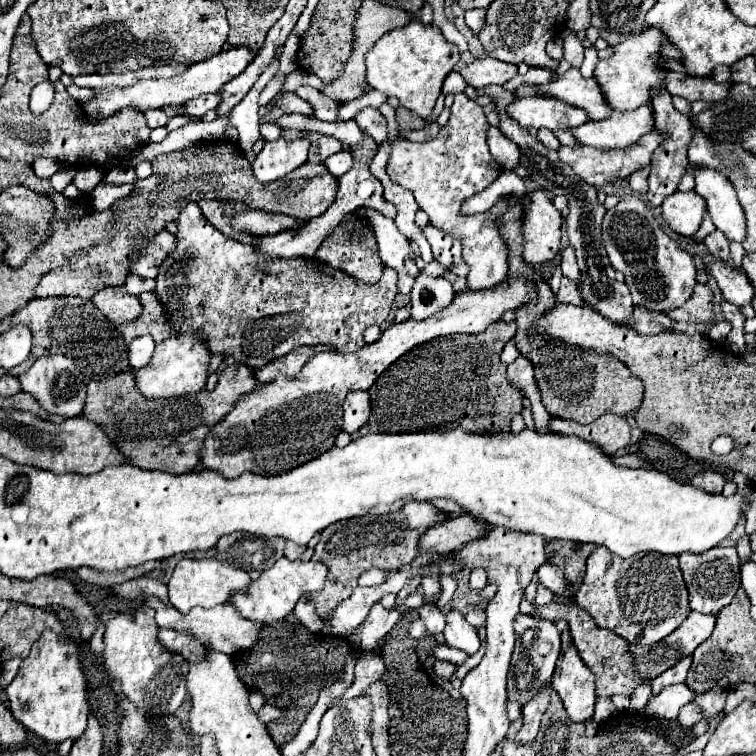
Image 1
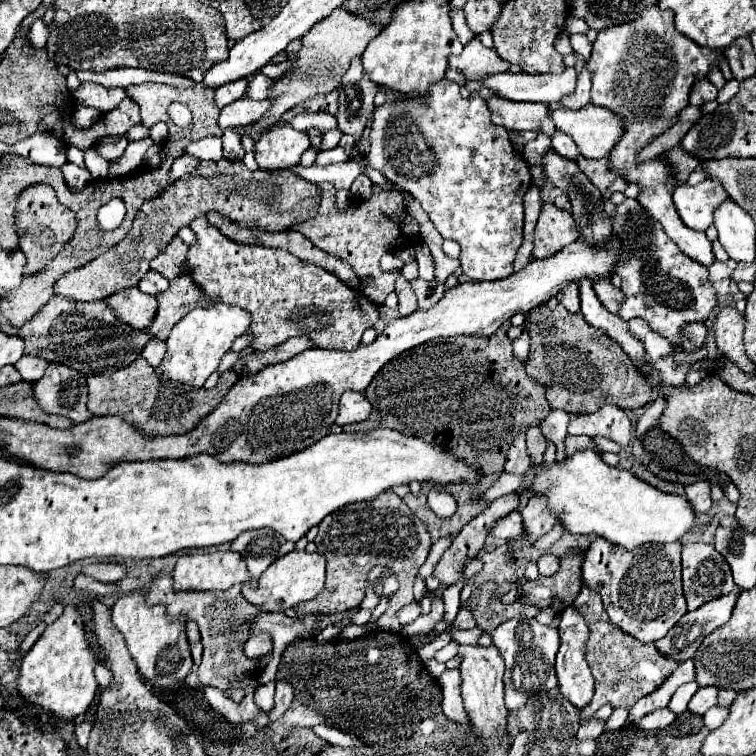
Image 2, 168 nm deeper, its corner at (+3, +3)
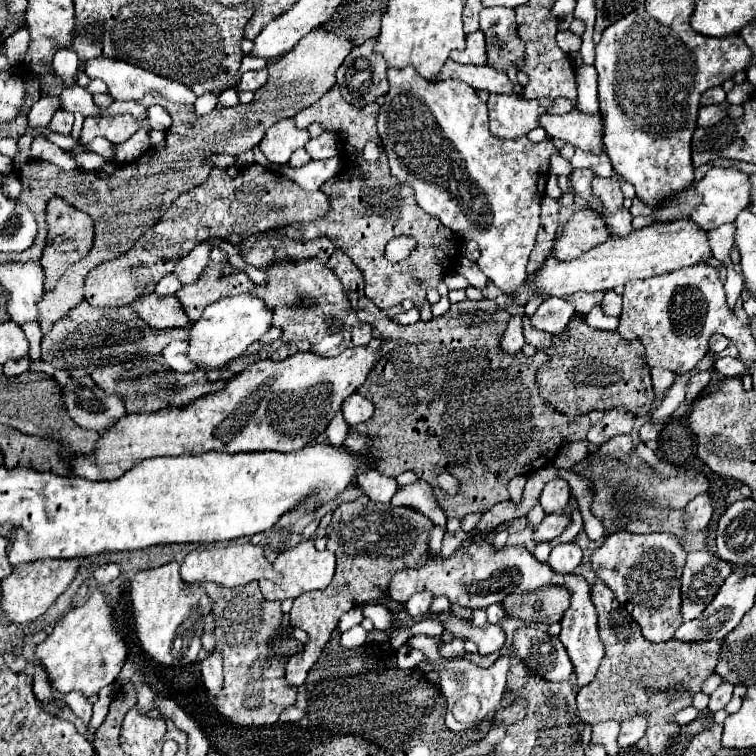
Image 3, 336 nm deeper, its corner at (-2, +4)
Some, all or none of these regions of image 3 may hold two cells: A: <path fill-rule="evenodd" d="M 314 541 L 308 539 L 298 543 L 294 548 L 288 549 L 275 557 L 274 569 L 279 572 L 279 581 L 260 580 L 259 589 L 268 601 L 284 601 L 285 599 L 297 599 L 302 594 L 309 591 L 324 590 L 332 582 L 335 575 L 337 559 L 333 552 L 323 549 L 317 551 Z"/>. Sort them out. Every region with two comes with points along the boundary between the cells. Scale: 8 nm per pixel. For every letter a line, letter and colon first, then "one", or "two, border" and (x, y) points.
A: one

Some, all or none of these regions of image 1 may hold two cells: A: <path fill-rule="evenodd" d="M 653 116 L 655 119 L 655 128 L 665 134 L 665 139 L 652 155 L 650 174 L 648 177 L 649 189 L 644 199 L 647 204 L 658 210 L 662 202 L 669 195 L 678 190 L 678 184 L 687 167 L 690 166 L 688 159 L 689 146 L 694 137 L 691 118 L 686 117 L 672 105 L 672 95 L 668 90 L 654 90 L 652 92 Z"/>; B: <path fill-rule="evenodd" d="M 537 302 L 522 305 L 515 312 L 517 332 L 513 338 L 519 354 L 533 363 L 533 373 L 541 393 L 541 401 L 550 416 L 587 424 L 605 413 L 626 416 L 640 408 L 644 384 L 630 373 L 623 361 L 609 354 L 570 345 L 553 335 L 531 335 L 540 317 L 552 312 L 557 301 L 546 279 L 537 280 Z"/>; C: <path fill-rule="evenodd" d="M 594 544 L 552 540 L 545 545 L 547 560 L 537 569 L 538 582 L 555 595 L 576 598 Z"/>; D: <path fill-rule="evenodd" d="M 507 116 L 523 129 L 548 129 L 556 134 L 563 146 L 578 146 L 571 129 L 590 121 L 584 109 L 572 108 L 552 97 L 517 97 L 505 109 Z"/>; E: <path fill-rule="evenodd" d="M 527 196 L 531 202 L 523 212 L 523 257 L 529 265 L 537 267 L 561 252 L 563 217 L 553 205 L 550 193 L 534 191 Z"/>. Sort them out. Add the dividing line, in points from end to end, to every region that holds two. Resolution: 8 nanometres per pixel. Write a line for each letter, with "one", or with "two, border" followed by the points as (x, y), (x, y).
A: one
B: one
C: two, border (547, 560), (552, 562), (563, 573), (566, 583), (563, 594)
D: one
E: one

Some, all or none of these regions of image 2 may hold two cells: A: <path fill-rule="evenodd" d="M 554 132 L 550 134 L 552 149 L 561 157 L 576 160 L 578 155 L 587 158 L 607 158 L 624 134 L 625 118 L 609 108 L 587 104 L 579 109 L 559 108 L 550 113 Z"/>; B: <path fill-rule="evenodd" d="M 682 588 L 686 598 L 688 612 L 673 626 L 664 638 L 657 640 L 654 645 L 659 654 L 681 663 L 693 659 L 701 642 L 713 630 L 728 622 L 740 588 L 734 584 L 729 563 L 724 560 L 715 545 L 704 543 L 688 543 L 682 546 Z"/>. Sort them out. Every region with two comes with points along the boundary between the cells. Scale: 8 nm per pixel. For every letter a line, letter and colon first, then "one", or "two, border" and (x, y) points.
A: two, border (555, 128), (566, 133), (572, 139), (580, 154)
B: two, border (735, 587), (724, 595), (715, 597), (688, 611)

